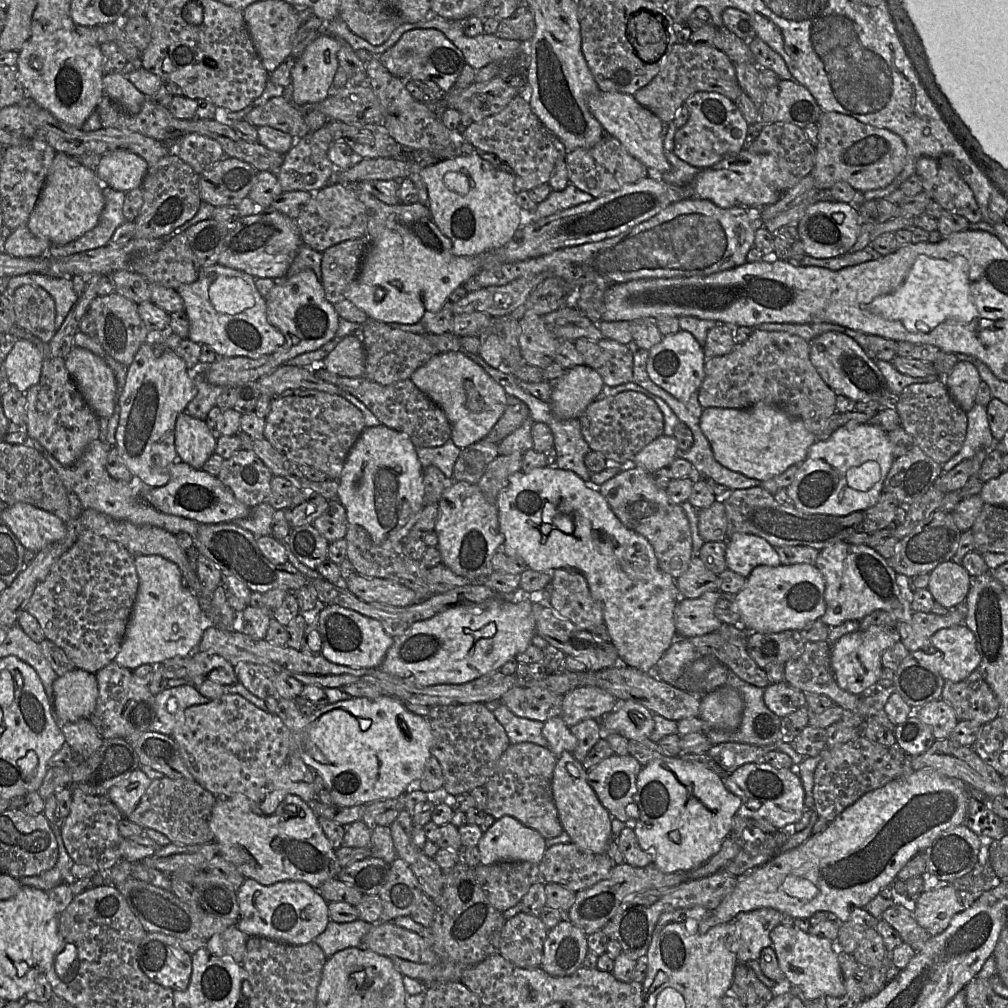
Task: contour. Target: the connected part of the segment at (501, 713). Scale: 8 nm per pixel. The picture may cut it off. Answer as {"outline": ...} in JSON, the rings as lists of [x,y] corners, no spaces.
{"outline":[[[504,703],[493,713],[504,727],[510,744],[530,742],[542,747],[549,747],[542,732],[544,723],[517,716]]]}

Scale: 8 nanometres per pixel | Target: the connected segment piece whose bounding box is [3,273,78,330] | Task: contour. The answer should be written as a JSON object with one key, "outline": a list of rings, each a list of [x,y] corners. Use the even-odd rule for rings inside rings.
{"outline":[[[28,273],[10,277],[8,286],[3,294],[13,296],[15,290],[22,285],[39,286],[52,296],[56,309],[56,330],[63,324],[78,299],[77,294],[73,290],[71,278],[38,273]]]}

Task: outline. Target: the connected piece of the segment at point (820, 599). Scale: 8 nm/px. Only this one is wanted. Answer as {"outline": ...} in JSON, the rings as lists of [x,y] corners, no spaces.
{"outline":[[[760,565],[746,578],[744,587],[734,596],[730,609],[740,616],[749,632],[778,633],[800,631],[826,612],[825,579],[815,565]]]}

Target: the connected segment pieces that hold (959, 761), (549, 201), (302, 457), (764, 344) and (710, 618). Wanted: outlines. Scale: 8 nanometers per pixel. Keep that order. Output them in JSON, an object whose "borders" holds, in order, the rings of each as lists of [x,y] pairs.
{"borders":[[[[951,738],[937,739],[924,753],[911,756],[913,770],[930,768],[950,778],[963,781],[967,787],[975,787],[989,797],[1005,796],[1005,781],[990,764],[985,762],[973,749],[957,744]]],[[[569,183],[564,190],[552,191],[547,199],[537,204],[536,210],[532,213],[532,221],[538,221],[593,199],[591,194],[583,192]]],[[[297,388],[271,399],[264,437],[290,462],[312,466],[338,481],[351,448],[365,428],[363,413],[341,395]]],[[[754,329],[751,336],[724,356],[709,358],[698,399],[703,408],[747,409],[758,403],[774,405],[801,419],[818,437],[836,412],[836,396],[810,360],[809,342],[780,331]]],[[[719,590],[708,591],[699,598],[680,598],[675,608],[675,628],[679,637],[696,637],[717,631],[723,623],[715,614],[715,607],[721,597],[727,594]]]]}

